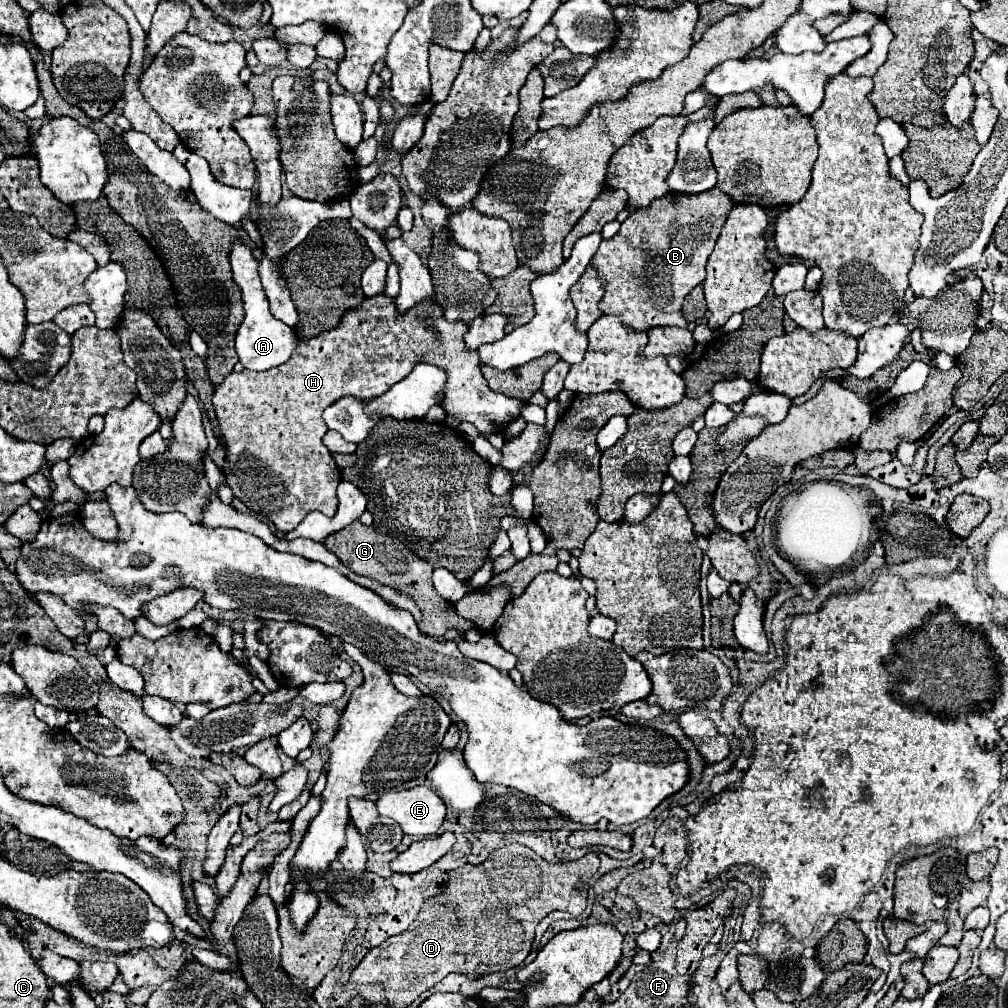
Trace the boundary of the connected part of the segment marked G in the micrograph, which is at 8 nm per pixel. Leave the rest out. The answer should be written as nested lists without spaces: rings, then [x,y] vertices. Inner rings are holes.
[[[352,522],[350,526],[346,526],[346,530],[330,534],[324,540],[324,546],[330,552],[334,552],[340,558],[340,562],[346,564],[352,572],[366,576],[370,580],[382,582],[384,586],[394,588],[394,590],[410,596],[422,612],[422,620],[418,622],[418,628],[422,634],[428,634],[432,638],[440,638],[450,628],[460,630],[460,632],[474,628],[472,620],[458,616],[454,604],[450,604],[442,596],[438,596],[438,592],[432,586],[432,566],[426,560],[412,554],[396,538],[388,538],[384,534],[378,534],[372,526],[364,526],[362,522]]]

